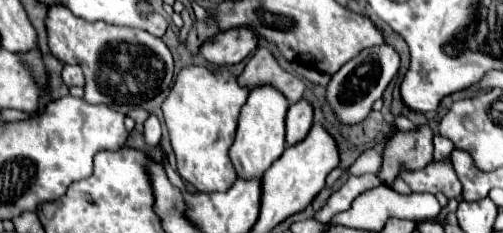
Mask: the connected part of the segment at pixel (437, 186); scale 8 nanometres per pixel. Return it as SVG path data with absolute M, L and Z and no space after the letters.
M442 159L442 161L432 161L424 169L404 169L400 177L408 183L412 191L428 191L428 193L438 193L442 191L448 199L458 197L462 193L462 185L454 173L452 161Z

